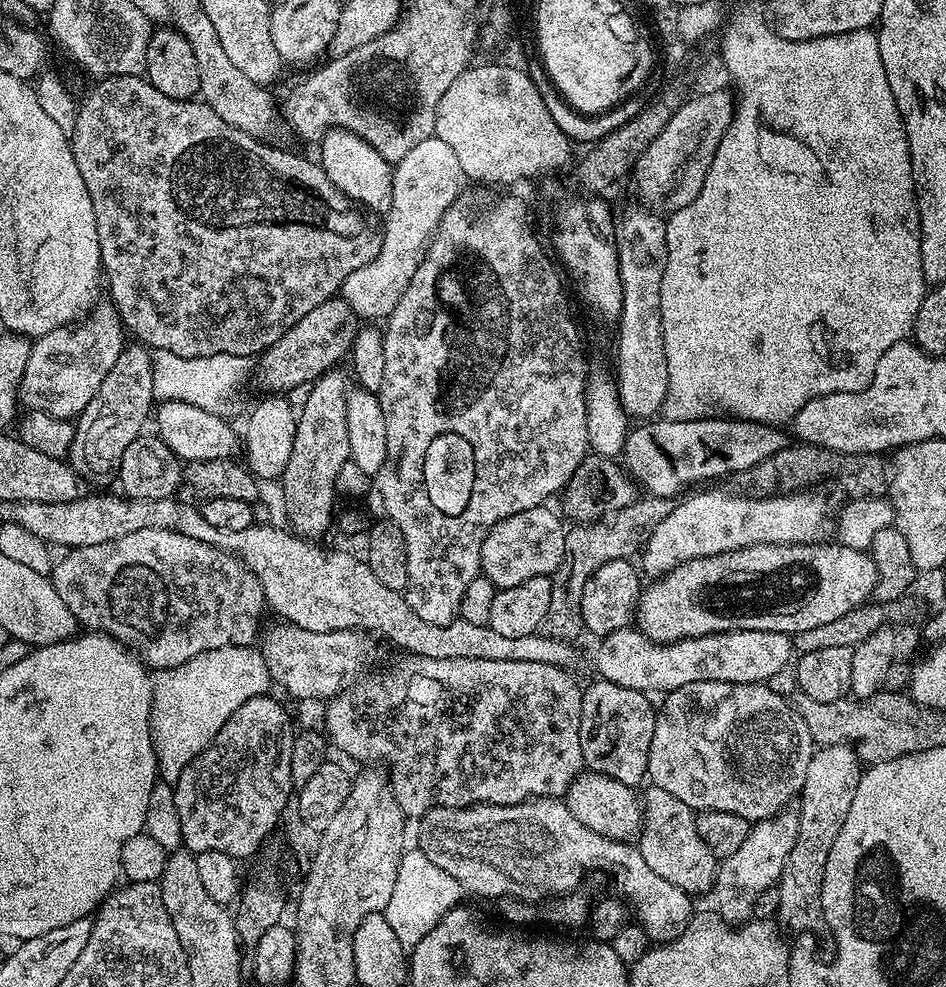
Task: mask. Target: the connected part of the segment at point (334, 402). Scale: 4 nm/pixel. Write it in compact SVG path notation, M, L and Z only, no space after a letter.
M329 370L317 380L312 381L310 396L306 404L298 408L296 419L296 433L294 434L294 446L291 451L290 460L286 463L282 475L284 482L284 504L288 507L288 520L293 533L299 534L304 538L320 538L328 527L333 527L334 512L332 516L332 507L338 501L336 491L336 479L338 472L343 464L348 462L350 452L350 443L347 437L346 422L346 385L344 386L344 376L340 370Z

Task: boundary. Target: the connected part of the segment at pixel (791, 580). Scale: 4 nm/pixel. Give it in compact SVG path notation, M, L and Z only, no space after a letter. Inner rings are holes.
M839 542L823 544L755 544L749 548L734 548L730 552L719 552L716 556L703 556L688 560L663 576L653 579L652 585L641 591L634 609L634 624L643 635L657 644L673 644L676 640L685 640L694 636L705 636L714 632L741 632L742 630L766 630L767 632L787 632L795 634L814 630L814 626L823 626L826 622L834 622L834 618L842 618L850 610L859 608L875 593L876 562L867 551L859 552Z

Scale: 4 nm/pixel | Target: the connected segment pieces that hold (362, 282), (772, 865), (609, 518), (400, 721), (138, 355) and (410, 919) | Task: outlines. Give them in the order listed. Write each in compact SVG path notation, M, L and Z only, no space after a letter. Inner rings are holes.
M434 134L426 142L418 142L406 158L395 161L392 174L392 205L382 223L382 239L378 254L366 266L354 270L342 282L339 295L359 318L364 312L381 312L385 318L394 310L398 298L406 290L428 241L432 239L445 210L460 199L466 185L462 166L454 158L454 150Z
M785 810L765 820L755 821L751 825L746 840L734 854L719 861L716 870L714 911L728 924L739 926L753 919L754 902L762 890L777 887L780 875L786 865L786 858L798 838L799 811Z
M646 494L628 504L609 509L608 513L594 523L573 525L565 533L566 564L557 568L551 579L550 600L560 600L560 596L568 596L568 600L572 600L572 620L576 620L576 638L581 637L584 632L581 622L582 592L594 570L598 570L599 566L605 565L606 562L631 559L637 555L658 524L673 513L675 505L673 497ZM556 588L560 588L560 596L556 596Z
M405 653L399 662L392 666L390 677L386 676L379 680L379 682L372 682L362 687L358 694L352 694L351 691L342 692L332 699L327 701L326 708L326 726L324 730L329 740L329 743L336 749L336 747L348 757L354 760L368 760L364 762L372 762L375 756L381 756L388 765L386 771L388 774L388 782L390 790L394 794L394 798L398 801L407 802L416 796L416 783L419 780L428 780L428 797L424 800L423 807L430 808L468 808L471 804L521 804L524 800L531 800L533 798L560 798L567 792L568 787L572 784L572 779L580 775L582 769L585 767L584 755L582 754L582 738L580 737L580 707L582 706L582 688L581 685L576 685L574 681L568 677L569 673L565 669L558 666L550 666L542 662L510 662L509 660L483 660L482 658L426 658L425 656L414 655L412 653Z
M129 343L118 354L118 362L114 362L110 374L106 374L102 386L98 386L98 394L94 394L94 398L90 398L87 406L80 411L66 460L81 481L104 484L108 479L112 480L117 475L126 446L141 435L140 424L147 420L149 423L154 408L152 359L153 353L145 345Z
M408 850L400 857L394 894L390 894L390 902L384 907L383 914L394 929L398 942L402 942L404 949L411 950L418 946L418 942L422 942L422 938L426 938L426 934L430 934L430 930L434 930L434 926L438 926L450 909L461 903L460 896L462 889L453 876L434 866L424 852Z

